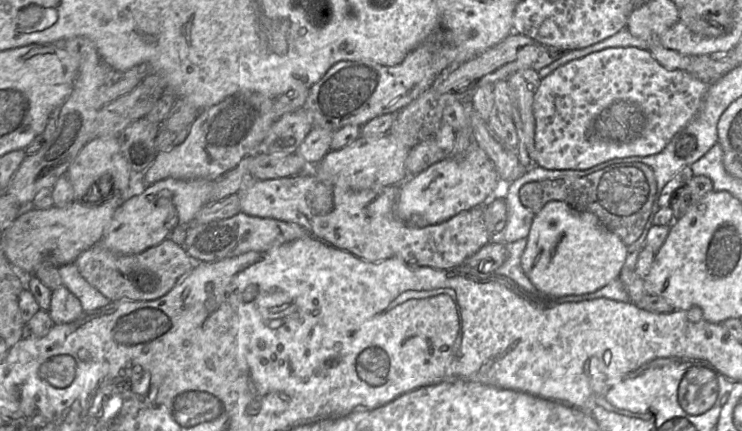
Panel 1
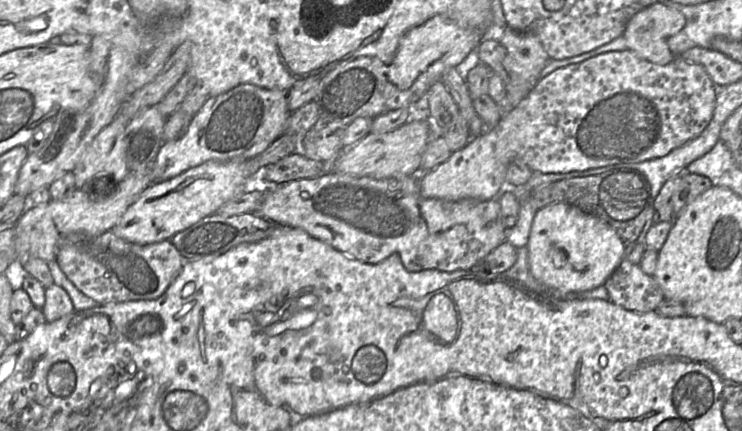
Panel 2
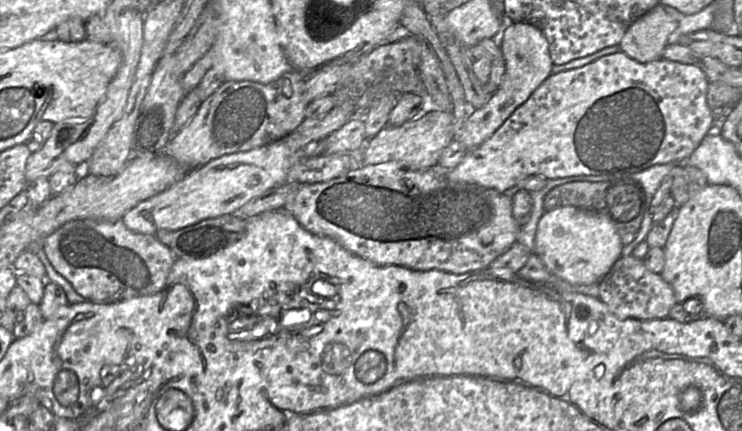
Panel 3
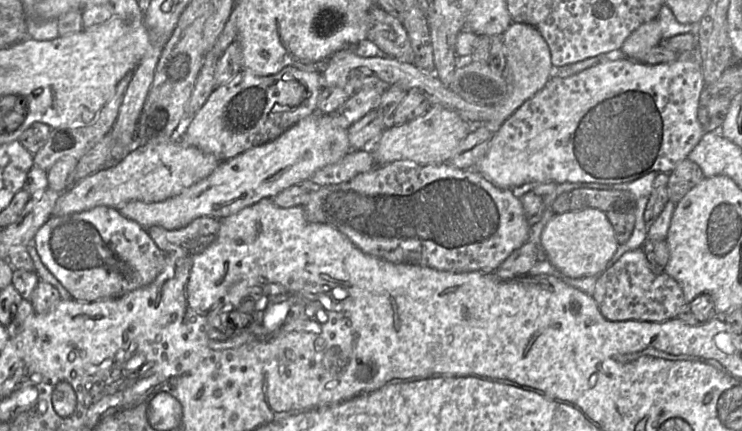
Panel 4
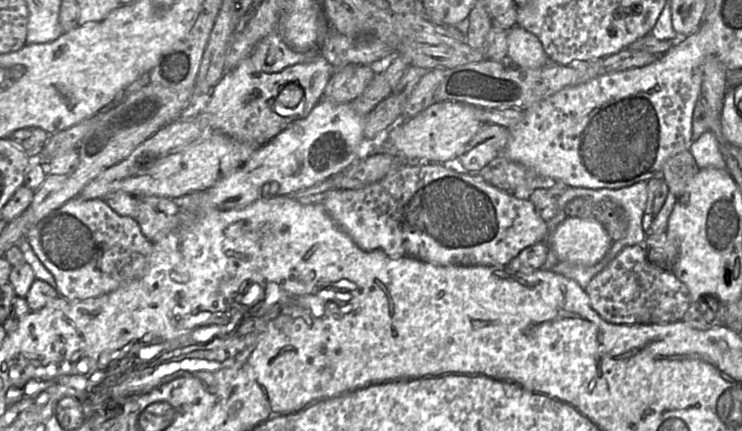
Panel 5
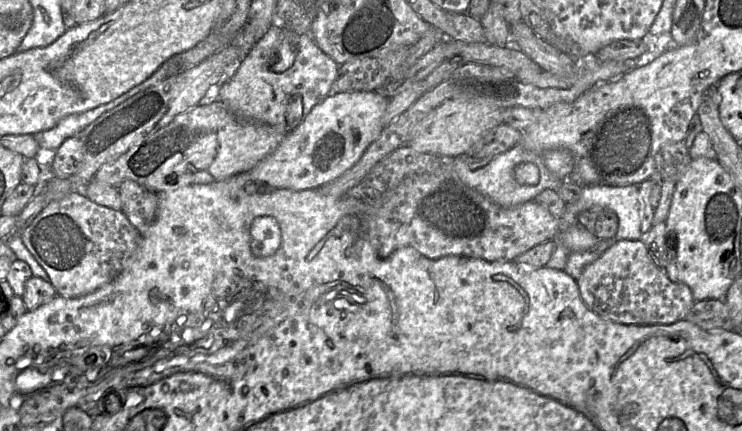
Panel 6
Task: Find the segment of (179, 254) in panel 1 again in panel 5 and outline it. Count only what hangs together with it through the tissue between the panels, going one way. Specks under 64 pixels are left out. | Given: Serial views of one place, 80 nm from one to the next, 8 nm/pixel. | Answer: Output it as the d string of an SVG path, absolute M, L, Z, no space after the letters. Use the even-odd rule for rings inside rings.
M70 199L31 226L25 238L53 275L59 296L69 300L102 296L141 278L153 251L137 221L119 215L102 199Z

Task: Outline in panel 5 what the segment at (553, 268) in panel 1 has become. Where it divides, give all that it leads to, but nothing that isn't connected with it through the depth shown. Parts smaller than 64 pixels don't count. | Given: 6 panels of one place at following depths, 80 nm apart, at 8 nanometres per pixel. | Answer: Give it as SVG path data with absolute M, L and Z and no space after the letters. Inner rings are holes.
M567 217L545 238L558 261L581 266L598 263L612 245L607 231L596 220Z

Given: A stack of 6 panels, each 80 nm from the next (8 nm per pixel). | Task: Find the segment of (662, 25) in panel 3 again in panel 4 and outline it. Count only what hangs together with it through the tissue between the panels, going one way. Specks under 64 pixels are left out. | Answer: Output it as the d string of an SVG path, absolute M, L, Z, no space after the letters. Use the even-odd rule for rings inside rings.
M656 18L634 30L624 41L621 51L626 58L639 61L649 50L659 46L662 39L661 25Z

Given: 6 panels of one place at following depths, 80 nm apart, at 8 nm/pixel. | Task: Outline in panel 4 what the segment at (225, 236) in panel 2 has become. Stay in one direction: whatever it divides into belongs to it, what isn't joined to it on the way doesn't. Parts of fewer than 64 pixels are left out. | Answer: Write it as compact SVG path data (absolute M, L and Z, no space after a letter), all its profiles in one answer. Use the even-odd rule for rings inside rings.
M203 216L179 229L168 230L161 226L151 226L147 232L166 255L176 252L197 254L204 251L217 238L220 224L219 219Z

